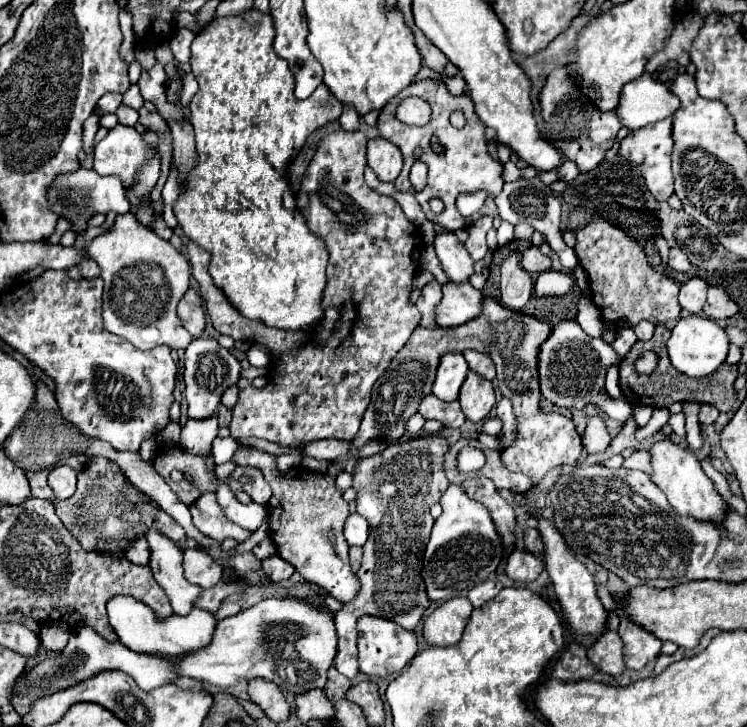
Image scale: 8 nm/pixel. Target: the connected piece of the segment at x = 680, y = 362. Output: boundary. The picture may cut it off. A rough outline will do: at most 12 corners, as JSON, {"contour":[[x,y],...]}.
{"contour":[[706,316],[676,322],[666,346],[676,370],[700,378],[730,340]]}

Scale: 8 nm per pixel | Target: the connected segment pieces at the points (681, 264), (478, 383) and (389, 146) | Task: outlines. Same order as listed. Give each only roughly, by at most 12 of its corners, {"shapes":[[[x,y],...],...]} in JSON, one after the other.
{"shapes":[[[680,248],[670,250],[668,266],[676,272],[692,268],[688,256]],[[468,372],[460,406],[468,420],[484,420],[496,404],[494,386]],[[386,138],[368,140],[368,166],[382,182],[402,170],[398,146]]]}

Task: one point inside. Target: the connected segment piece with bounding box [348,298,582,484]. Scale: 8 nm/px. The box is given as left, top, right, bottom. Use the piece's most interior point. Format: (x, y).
(513, 339)

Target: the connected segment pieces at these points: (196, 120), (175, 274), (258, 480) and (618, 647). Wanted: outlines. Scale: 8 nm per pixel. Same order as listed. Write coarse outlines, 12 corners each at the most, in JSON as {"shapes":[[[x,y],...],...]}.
{"shapes":[[[270,14],[192,42],[174,214],[228,300],[322,320],[328,254],[286,166],[342,104],[294,98]],[[132,212],[86,252],[108,332],[188,346],[190,264]],[[236,466],[234,478],[250,474],[252,482],[244,488],[258,504],[268,504],[272,490],[258,468]],[[618,630],[588,648],[588,658],[610,676],[626,670]]]}

